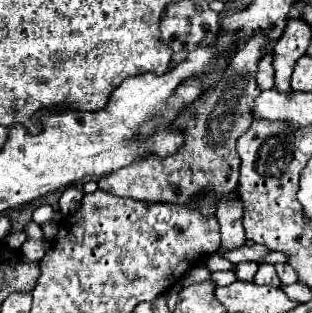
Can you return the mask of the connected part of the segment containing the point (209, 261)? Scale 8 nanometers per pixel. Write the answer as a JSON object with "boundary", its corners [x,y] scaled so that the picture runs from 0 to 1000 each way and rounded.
{"boundary":[[[696,808],[663,815],[654,843],[679,869],[747,863],[753,853],[750,843],[737,840],[728,827],[718,827],[718,821],[705,821]]]}

